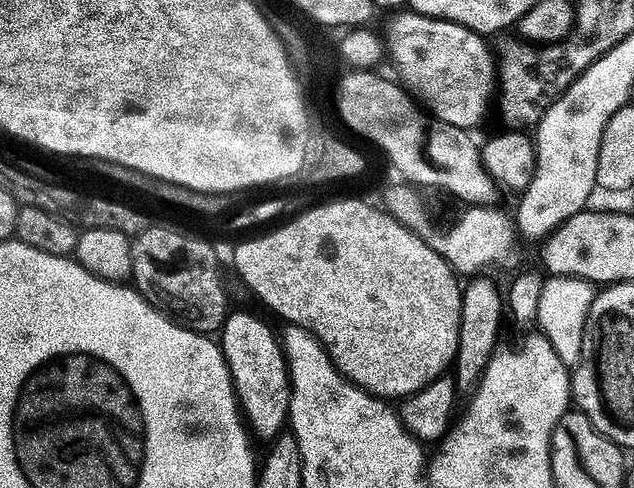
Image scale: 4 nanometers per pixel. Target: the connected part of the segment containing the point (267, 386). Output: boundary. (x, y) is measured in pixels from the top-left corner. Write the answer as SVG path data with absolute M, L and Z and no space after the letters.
M230 313L225 326L219 331L219 345L225 354L229 371L233 377L233 387L237 393L237 400L241 403L241 413L252 433L265 441L272 443L286 429L291 408L293 386L289 383L289 368L285 365L285 355L281 343L257 318L249 314Z

